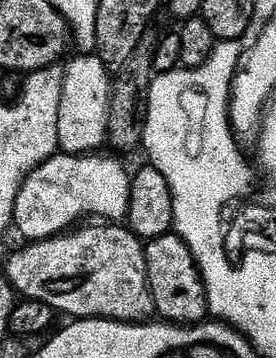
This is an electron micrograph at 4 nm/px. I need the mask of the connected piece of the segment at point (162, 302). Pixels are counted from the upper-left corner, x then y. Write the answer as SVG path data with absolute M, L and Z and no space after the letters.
M169 231L149 237L143 242L146 259L146 279L150 295L154 299L156 313L169 323L191 325L209 316L208 296L204 290L204 280L200 268L196 266L190 247L176 232Z

